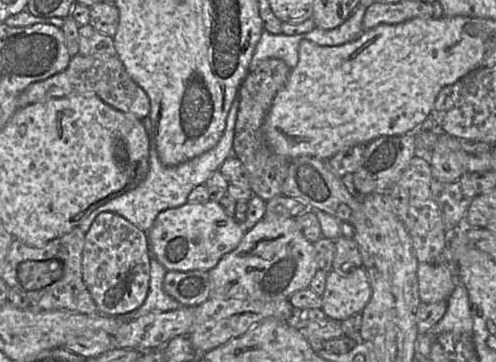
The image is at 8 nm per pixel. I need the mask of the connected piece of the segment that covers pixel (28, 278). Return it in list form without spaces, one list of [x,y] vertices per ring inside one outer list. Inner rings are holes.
[[[58,260],[26,261],[18,265],[17,278],[27,291],[42,289],[59,280],[63,265]]]

